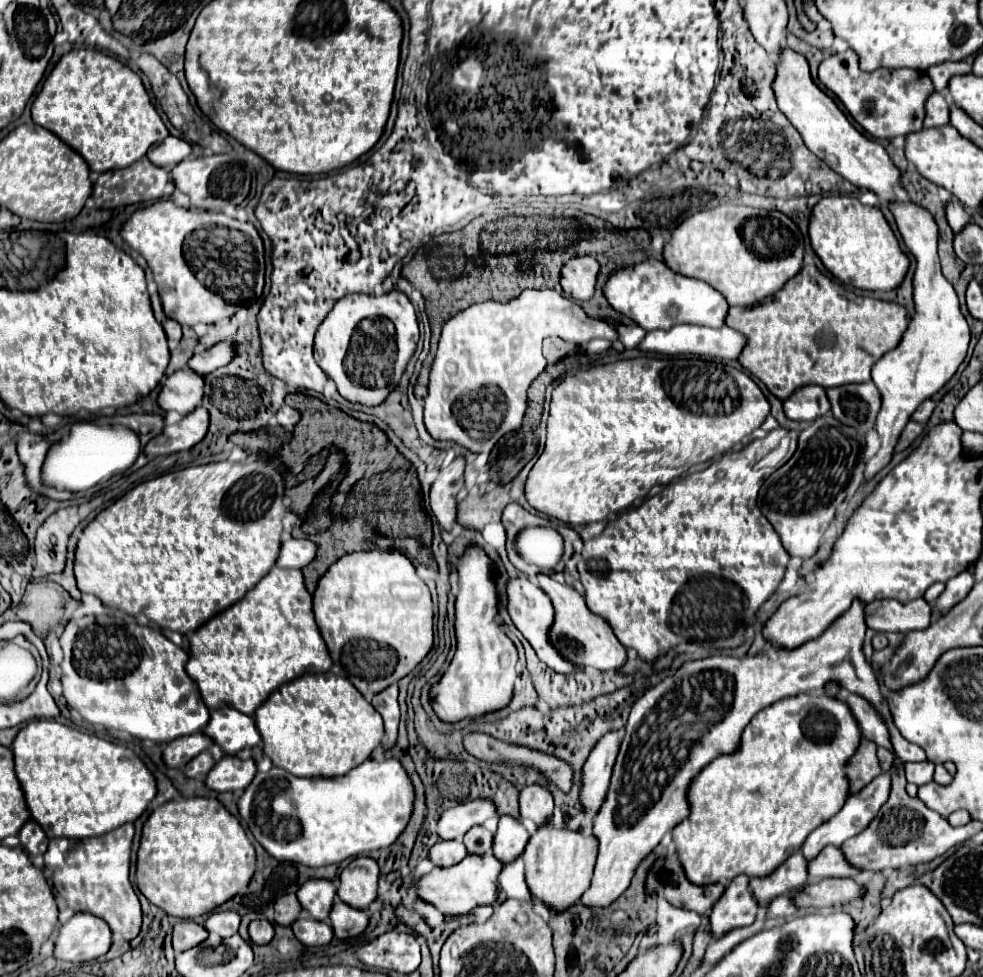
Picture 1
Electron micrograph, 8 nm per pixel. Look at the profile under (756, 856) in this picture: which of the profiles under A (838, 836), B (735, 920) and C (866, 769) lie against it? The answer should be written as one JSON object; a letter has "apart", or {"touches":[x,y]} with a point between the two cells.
{"A":{"touches":[823,823]},"B":{"touches":[739,875]},"C":{"touches":[845,763]}}

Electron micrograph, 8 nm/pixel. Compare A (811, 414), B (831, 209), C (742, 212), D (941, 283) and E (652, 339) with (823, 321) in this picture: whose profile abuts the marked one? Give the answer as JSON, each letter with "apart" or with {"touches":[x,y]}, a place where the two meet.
{"A":{"touches":[804,386]},"B":{"touches":[838,281]},"C":{"touches":[769,295]},"D":{"touches":[887,351]},"E":{"touches":[744,337]}}

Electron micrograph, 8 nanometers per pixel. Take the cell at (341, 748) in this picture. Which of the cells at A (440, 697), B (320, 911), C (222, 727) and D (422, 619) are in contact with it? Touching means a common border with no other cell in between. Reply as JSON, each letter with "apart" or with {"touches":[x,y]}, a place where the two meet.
{"A":"apart","B":"apart","C":{"touches":[257,729]},"D":{"touches":[350,683]}}

